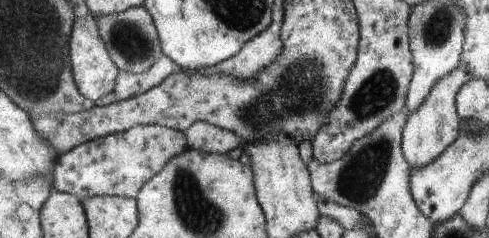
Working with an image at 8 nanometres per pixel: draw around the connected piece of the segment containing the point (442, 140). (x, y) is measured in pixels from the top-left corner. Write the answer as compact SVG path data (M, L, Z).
M458 64L449 74L438 78L423 102L408 114L402 128L400 151L410 167L426 165L458 137L460 118L456 113L454 100L457 91L469 79L468 72Z

